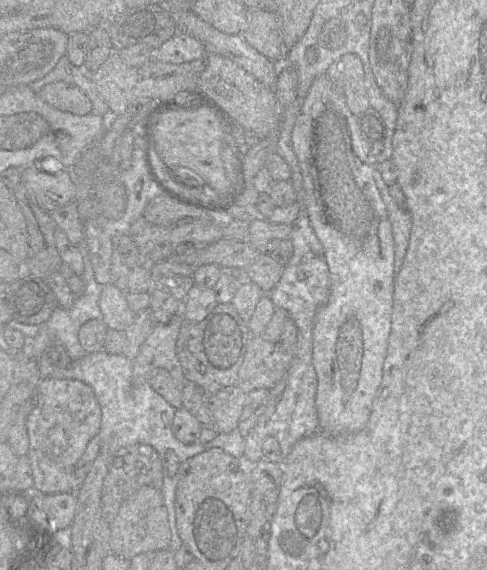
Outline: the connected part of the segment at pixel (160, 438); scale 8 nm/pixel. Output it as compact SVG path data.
M105 350L89 353L81 359L72 361L67 368L58 368L50 360L47 351L38 359L38 369L44 378L76 379L88 384L94 391L101 408L101 428L99 431L100 452L117 453L126 446L134 444L149 444L159 454L163 469L163 486L161 493L167 509L168 524L171 532L169 551L173 554L183 545L177 532L175 517L175 498L177 475L171 476L168 471L167 453L173 450L179 462L209 449L209 444L183 444L173 434L172 423L177 411L160 394L158 394L150 382L134 385L132 378L133 359L123 354L110 354Z

